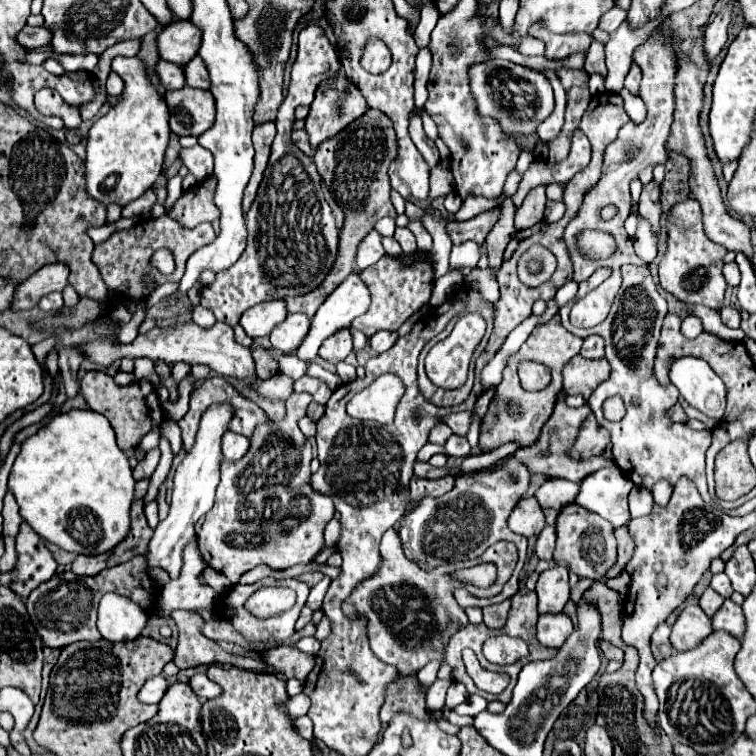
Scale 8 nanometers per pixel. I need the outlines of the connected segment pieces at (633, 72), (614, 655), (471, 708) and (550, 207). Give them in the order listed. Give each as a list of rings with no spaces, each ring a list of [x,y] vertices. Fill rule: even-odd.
[[[632,61],[630,71],[628,71],[628,75],[626,75],[626,81],[624,81],[624,87],[626,87],[626,89],[630,89],[634,95],[638,95],[640,77],[642,77],[642,71],[640,71],[640,67],[638,67],[638,65]]]
[[[602,641],[602,643],[600,643],[600,649],[602,649],[604,657],[610,659],[610,661],[622,661],[622,659],[624,659],[624,651],[622,651],[620,647],[610,645],[608,641]]]
[[[470,695],[462,705],[454,707],[454,711],[456,711],[456,713],[462,713],[462,715],[474,717],[474,715],[478,715],[480,711],[484,711],[486,707],[488,707],[488,701],[486,701],[486,699],[478,697],[478,695]]]
[[[548,199],[548,201],[546,201],[544,219],[546,219],[548,223],[554,223],[554,221],[558,221],[562,215],[564,215],[564,203],[562,203],[562,201],[552,201],[552,199]]]

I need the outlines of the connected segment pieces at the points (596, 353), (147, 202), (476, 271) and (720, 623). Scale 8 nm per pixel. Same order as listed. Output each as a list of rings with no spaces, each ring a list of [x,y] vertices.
[[[590,335],[585,338],[580,355],[586,359],[599,359],[604,357],[604,339],[600,335]]]
[[[150,187],[142,197],[138,197],[134,203],[128,203],[122,209],[122,217],[140,217],[140,215],[152,211],[154,203],[156,203],[156,191]]]
[[[475,267],[466,277],[466,285],[474,291],[478,291],[486,301],[498,299],[498,283],[496,275],[490,268],[480,269]]]
[[[726,599],[724,605],[716,611],[716,615],[712,617],[712,627],[718,631],[728,631],[734,637],[742,637],[744,633],[744,615],[742,615],[742,607],[736,605],[732,599]]]

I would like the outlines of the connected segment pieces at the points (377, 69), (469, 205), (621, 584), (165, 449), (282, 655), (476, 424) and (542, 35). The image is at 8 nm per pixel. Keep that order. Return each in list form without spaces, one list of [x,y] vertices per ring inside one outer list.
[[[372,39],[366,45],[366,51],[361,57],[361,65],[366,71],[374,73],[383,73],[388,69],[392,62],[391,53],[383,41]]]
[[[470,197],[464,201],[464,205],[460,207],[460,211],[454,215],[456,221],[466,221],[472,219],[474,215],[480,215],[486,211],[486,207],[490,207],[490,203],[486,203],[486,199],[478,199],[478,197]]]
[[[624,570],[615,578],[608,579],[606,585],[615,591],[618,591],[618,593],[625,593],[628,591],[630,581],[630,575]]]
[[[162,437],[160,439],[160,451],[162,451],[162,457],[160,457],[160,463],[156,467],[156,471],[152,473],[150,479],[156,479],[156,483],[162,483],[170,471],[170,465],[172,465],[172,451],[170,451],[170,443]]]
[[[280,645],[270,649],[266,663],[284,677],[296,677],[298,681],[304,681],[306,675],[314,669],[314,657],[298,651],[294,645]]]
[[[472,410],[472,425],[467,433],[467,438],[469,439],[469,444],[472,448],[478,446],[481,419]]]
[[[534,27],[534,31],[530,31],[530,33],[536,39],[542,39],[546,43],[546,57],[548,59],[562,59],[570,53],[586,51],[592,41],[590,35],[554,35],[542,27]]]

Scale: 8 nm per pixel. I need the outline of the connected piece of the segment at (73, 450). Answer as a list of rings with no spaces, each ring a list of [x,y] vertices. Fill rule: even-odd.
[[[72,409],[56,415],[36,435],[28,437],[12,465],[8,489],[14,493],[22,519],[46,541],[60,549],[98,555],[116,547],[130,529],[130,505],[134,493],[134,477],[128,457],[116,445],[116,433],[104,415],[90,409]]]

